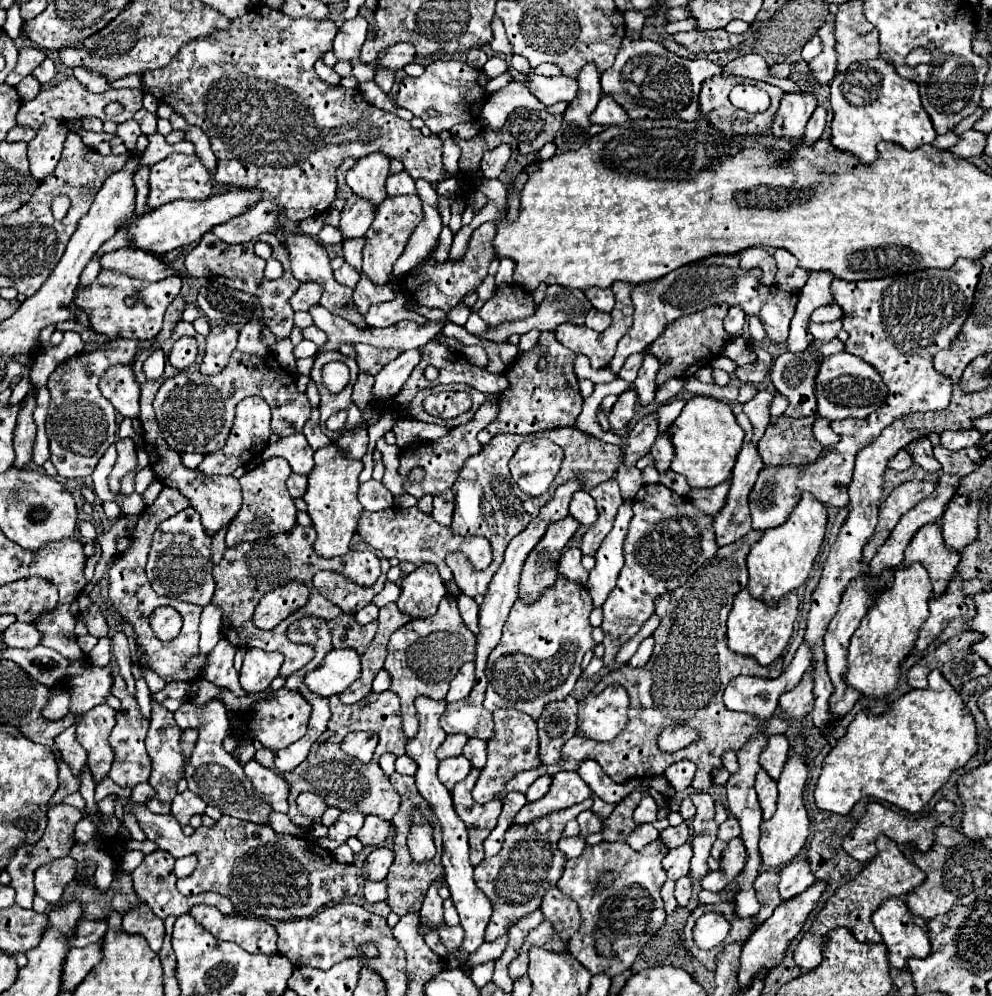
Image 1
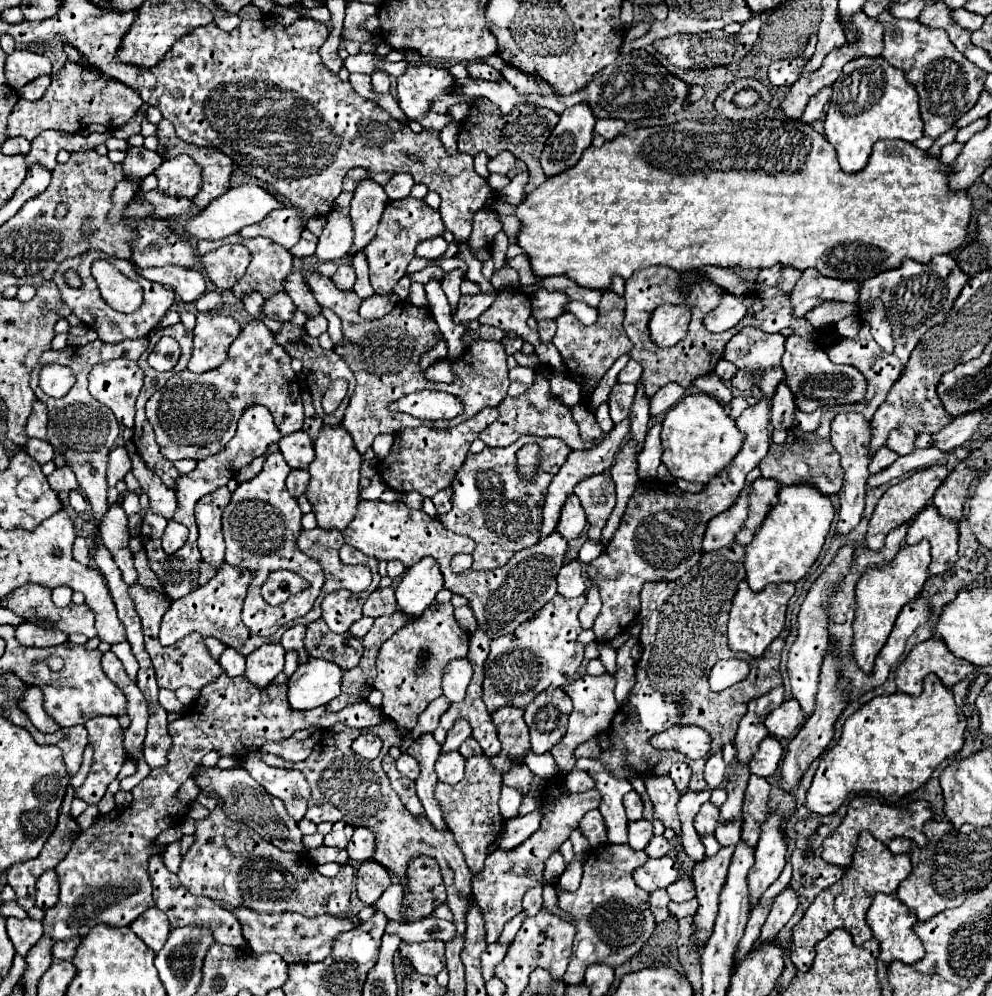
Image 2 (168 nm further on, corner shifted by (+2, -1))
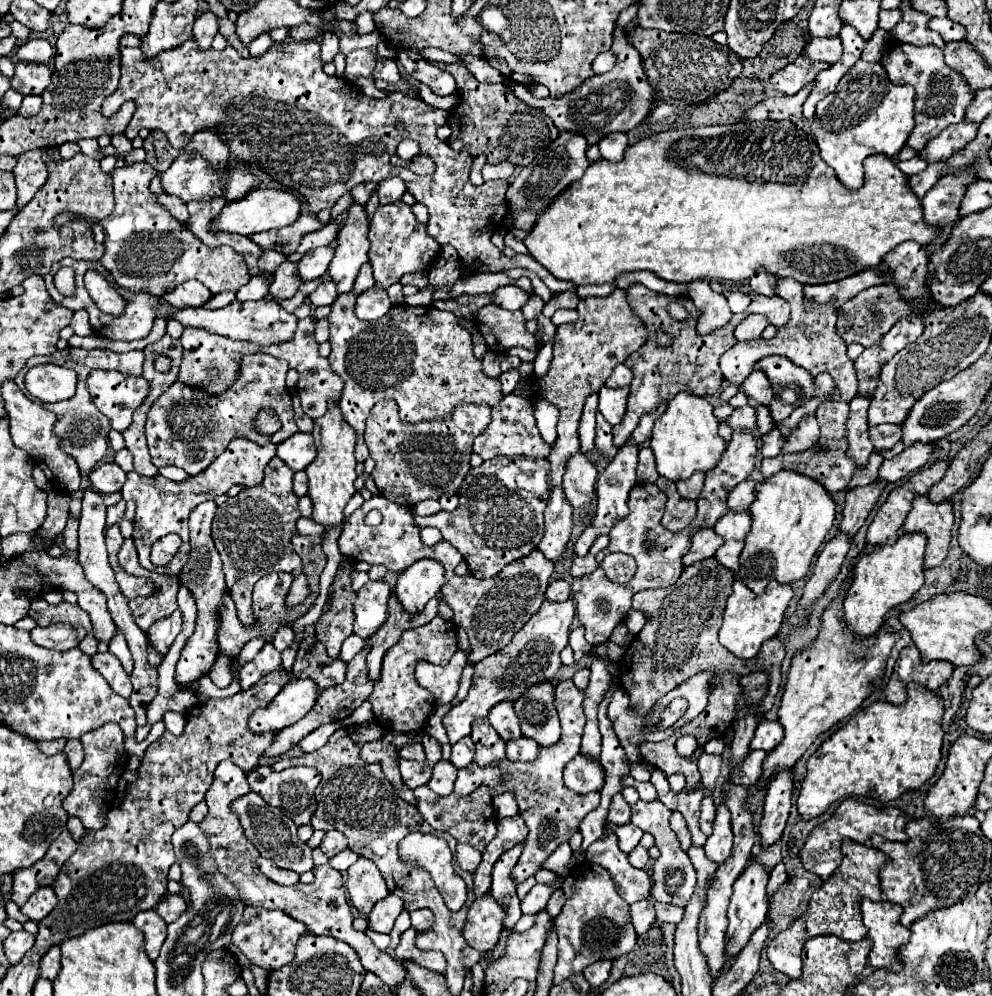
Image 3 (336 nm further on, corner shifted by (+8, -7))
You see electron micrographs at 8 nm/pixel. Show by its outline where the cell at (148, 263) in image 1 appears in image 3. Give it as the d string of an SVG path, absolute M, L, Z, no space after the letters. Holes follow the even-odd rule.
M188 280L186 284L180 284L180 288L176 288L174 292L168 292L168 296L164 296L164 300L182 310L182 308L190 308L190 306L204 306L214 294L200 284L198 280Z

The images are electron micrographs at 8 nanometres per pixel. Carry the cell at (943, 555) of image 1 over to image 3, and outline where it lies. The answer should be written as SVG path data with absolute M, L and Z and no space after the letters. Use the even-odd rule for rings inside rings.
M918 496L912 502L912 510L908 512L902 530L924 532L928 536L926 554L924 554L926 568L934 568L946 558L952 524L954 524L954 516L952 516L952 504L948 500L934 504L930 502L928 496Z

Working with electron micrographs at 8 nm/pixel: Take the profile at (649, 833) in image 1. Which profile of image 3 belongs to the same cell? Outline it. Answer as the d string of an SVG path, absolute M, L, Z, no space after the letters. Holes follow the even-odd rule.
M634 824L614 826L612 830L614 830L616 838L618 838L618 846L620 846L626 854L630 854L630 852L638 846L638 842L640 842L640 838L642 838L642 834L644 834L644 832L642 832L640 828L636 828Z

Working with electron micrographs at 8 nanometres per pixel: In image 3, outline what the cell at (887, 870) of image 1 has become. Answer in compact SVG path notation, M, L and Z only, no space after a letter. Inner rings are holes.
M842 840L842 864L832 872L828 880L822 882L822 886L812 894L808 910L794 920L786 930L776 934L776 938L768 944L768 960L772 966L786 974L788 978L800 978L802 976L802 958L800 952L804 948L804 942L814 936L834 934L846 942L856 942L866 936L866 928L862 924L860 916L860 900L866 896L870 900L880 898L880 878L878 870L884 864L886 856L884 852L868 846L868 844L856 844L852 840Z

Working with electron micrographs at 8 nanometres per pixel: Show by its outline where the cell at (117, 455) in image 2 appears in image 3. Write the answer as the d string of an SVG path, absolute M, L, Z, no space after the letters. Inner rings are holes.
M106 462L106 464L98 466L98 468L94 468L88 478L90 478L92 486L96 486L104 494L120 492L124 482L126 482L124 470L118 464L114 464L114 462Z

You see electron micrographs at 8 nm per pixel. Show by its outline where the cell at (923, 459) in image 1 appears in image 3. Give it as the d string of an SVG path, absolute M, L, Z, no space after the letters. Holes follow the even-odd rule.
M878 424L870 426L870 440L876 450L888 450L896 442L900 442L900 426L898 424Z

